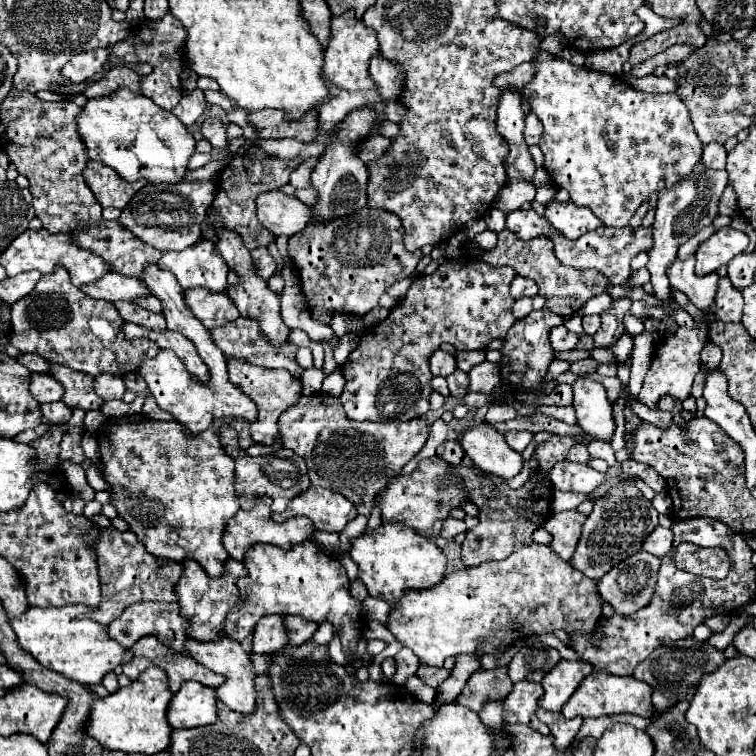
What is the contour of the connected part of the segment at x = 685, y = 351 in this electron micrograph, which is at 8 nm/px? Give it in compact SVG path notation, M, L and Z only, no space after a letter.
M678 327L676 333L658 341L656 349L654 349L654 359L652 359L650 371L644 379L644 387L638 395L638 399L652 409L658 401L658 395L664 395L664 393L678 397L678 401L684 401L690 395L696 373L700 371L700 351L702 351L706 339L708 339L708 333L702 327L696 327L696 329Z

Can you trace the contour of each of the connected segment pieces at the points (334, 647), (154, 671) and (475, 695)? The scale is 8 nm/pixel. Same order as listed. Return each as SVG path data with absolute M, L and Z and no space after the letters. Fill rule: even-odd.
M334 635L332 641L328 643L328 655L330 655L332 663L340 663L340 665L346 663L346 655L344 655L338 635Z
M150 667L142 671L140 677L126 689L94 701L94 709L90 709L90 721L86 721L86 733L98 739L106 749L144 755L166 751L172 741L172 725L166 719L172 697L174 693L168 687L168 673L164 673L160 667Z
M506 667L478 669L472 673L470 681L466 683L456 703L480 711L490 701L502 701L510 693L510 689L512 689L512 681L508 677Z

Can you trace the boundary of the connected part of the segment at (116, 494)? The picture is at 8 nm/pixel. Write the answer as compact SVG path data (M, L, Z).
M144 415L106 419L96 435L104 465L102 473L110 483L112 505L118 509L120 517L128 521L130 531L136 533L144 547L156 557L166 557L176 563L194 559L206 573L210 573L210 577L220 577L230 557L224 549L222 535L226 531L226 523L240 511L238 493L234 489L234 459L224 451L220 435L214 429L186 435L184 425L174 419L156 421L146 419Z

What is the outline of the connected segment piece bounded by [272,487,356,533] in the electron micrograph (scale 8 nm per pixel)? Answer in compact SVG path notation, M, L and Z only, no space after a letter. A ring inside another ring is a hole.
M310 487L306 489L306 493L294 497L294 501L290 501L284 513L274 513L272 519L284 521L296 515L310 517L318 531L340 533L346 523L356 517L356 505L340 493L334 493L332 489Z

